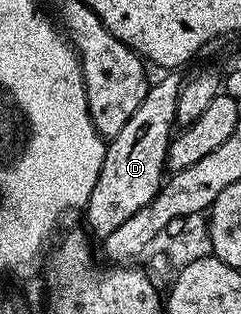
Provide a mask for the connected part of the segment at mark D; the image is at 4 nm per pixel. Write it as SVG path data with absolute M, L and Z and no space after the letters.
M170 72L167 74L170 75L160 79L157 83L155 81L149 87L142 104L139 105L137 112L134 112L129 123L118 132L118 136L109 139L105 147L102 172L99 173L94 191L91 192L88 204L84 208L86 222L91 232L97 236L97 239L103 240L111 232L114 232L115 228L118 228L123 221L134 216L134 213L138 212L139 208L144 208L163 186L169 144L174 136L174 129L177 123L178 96L182 87L182 78L176 75L179 73Z

